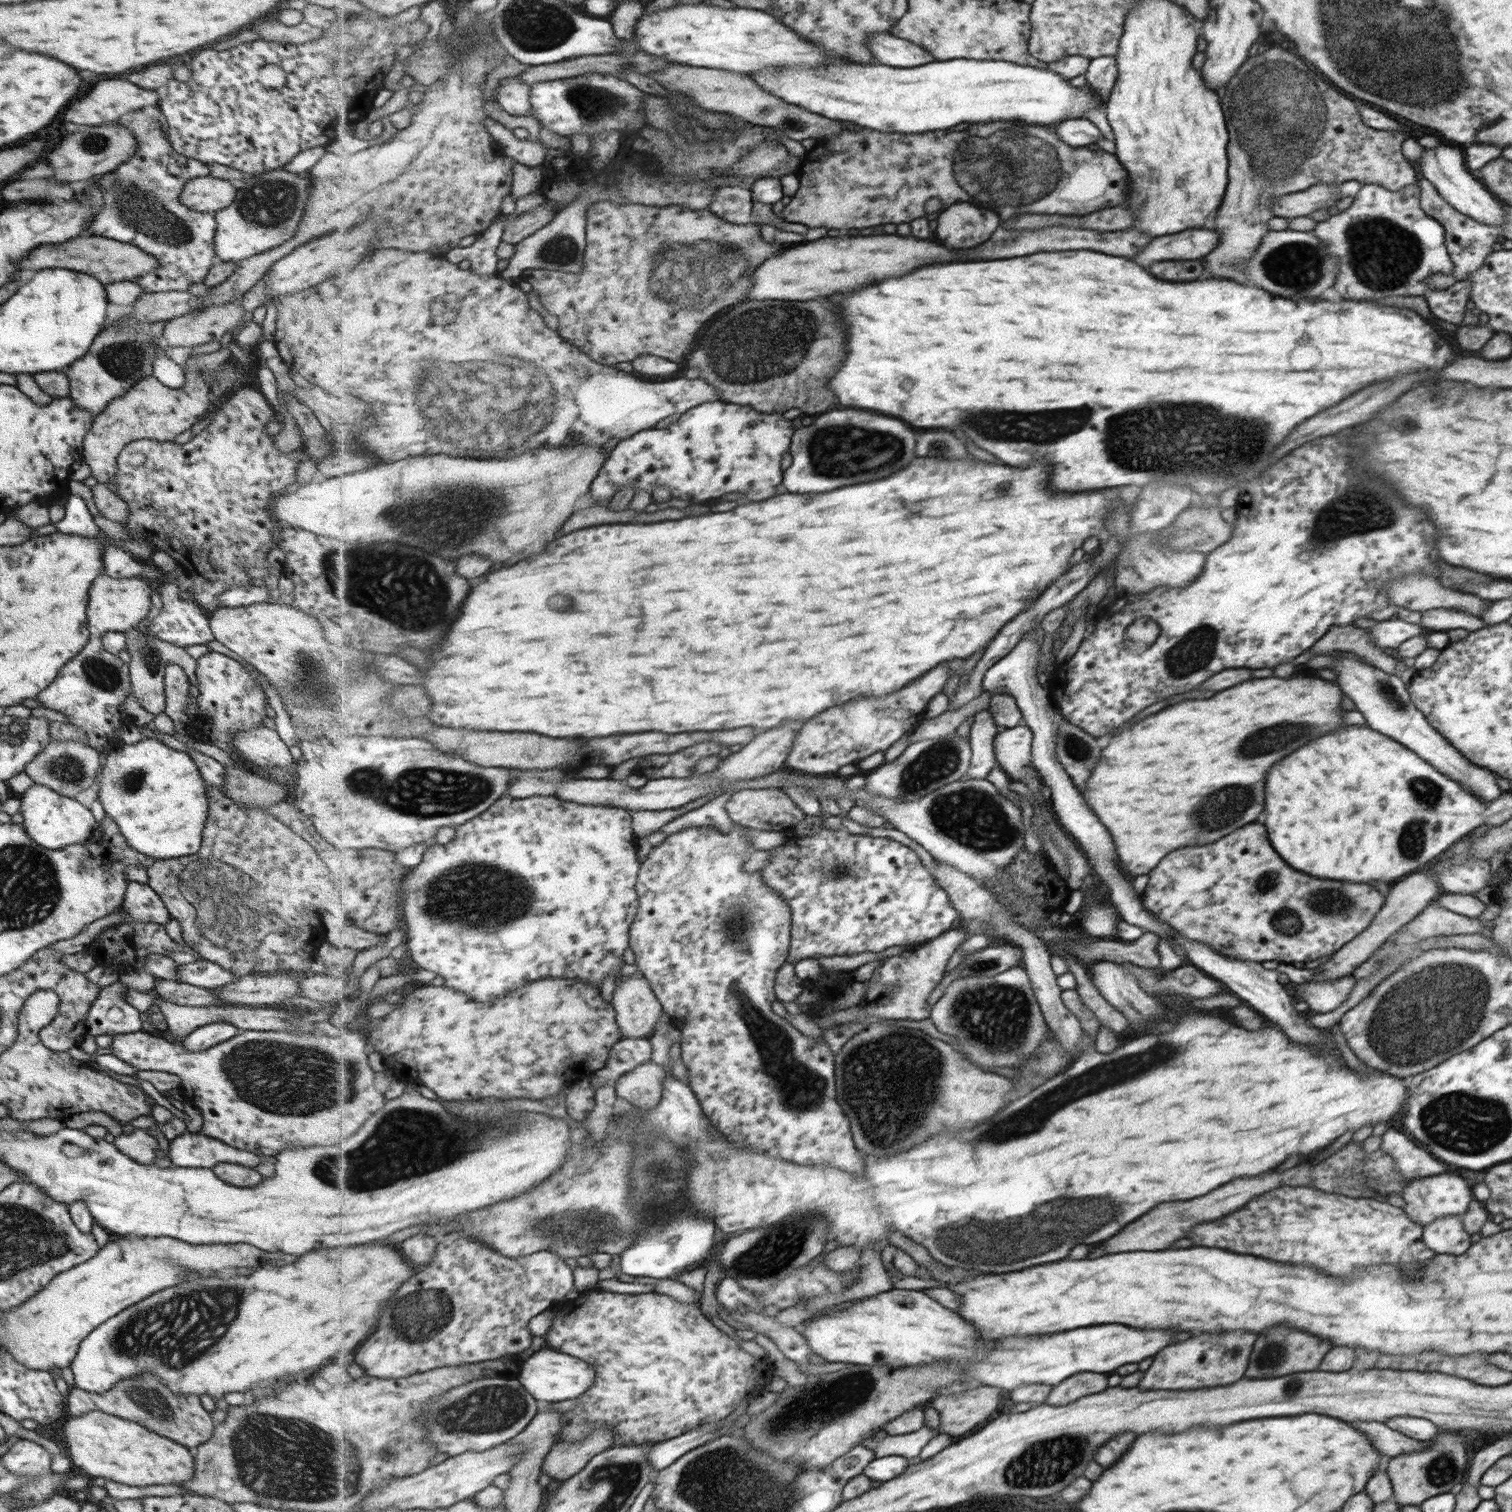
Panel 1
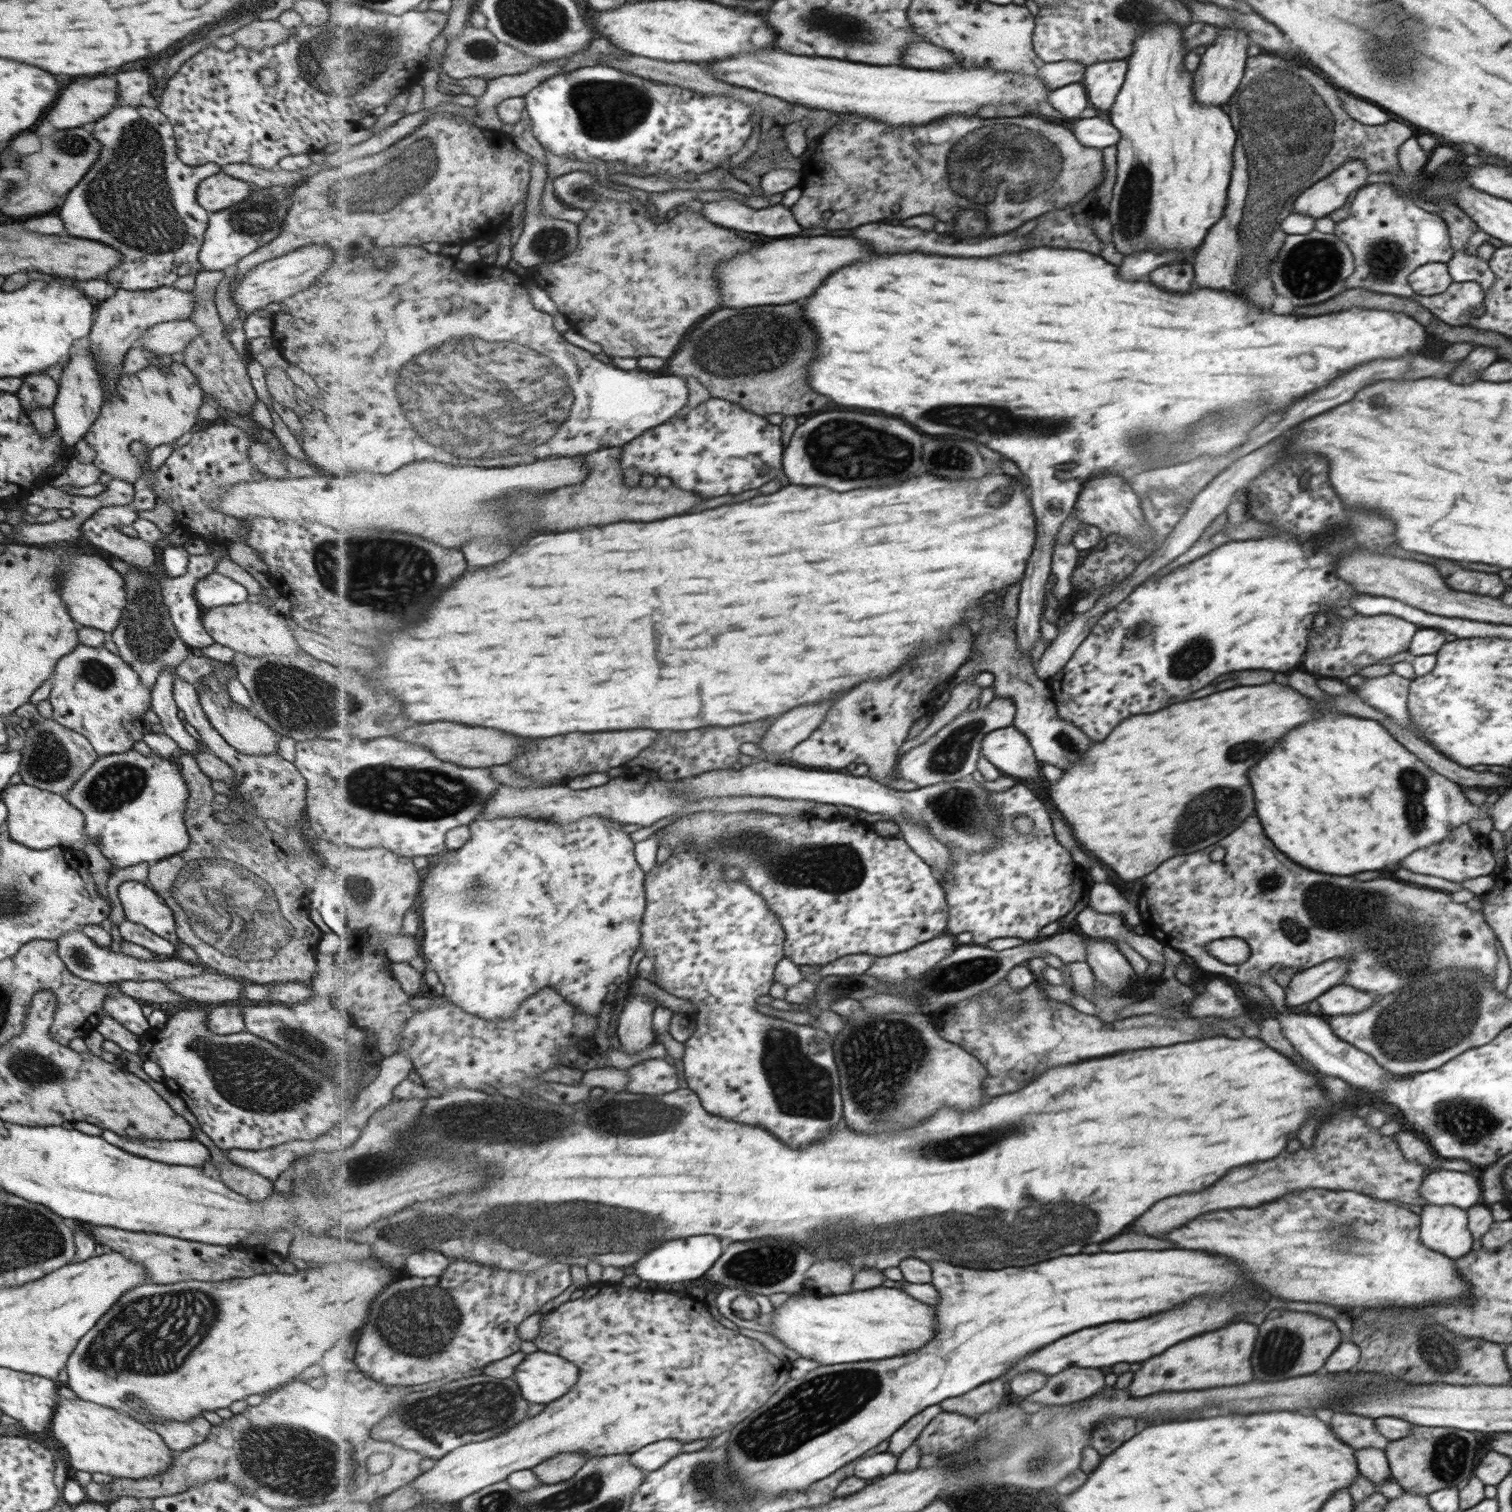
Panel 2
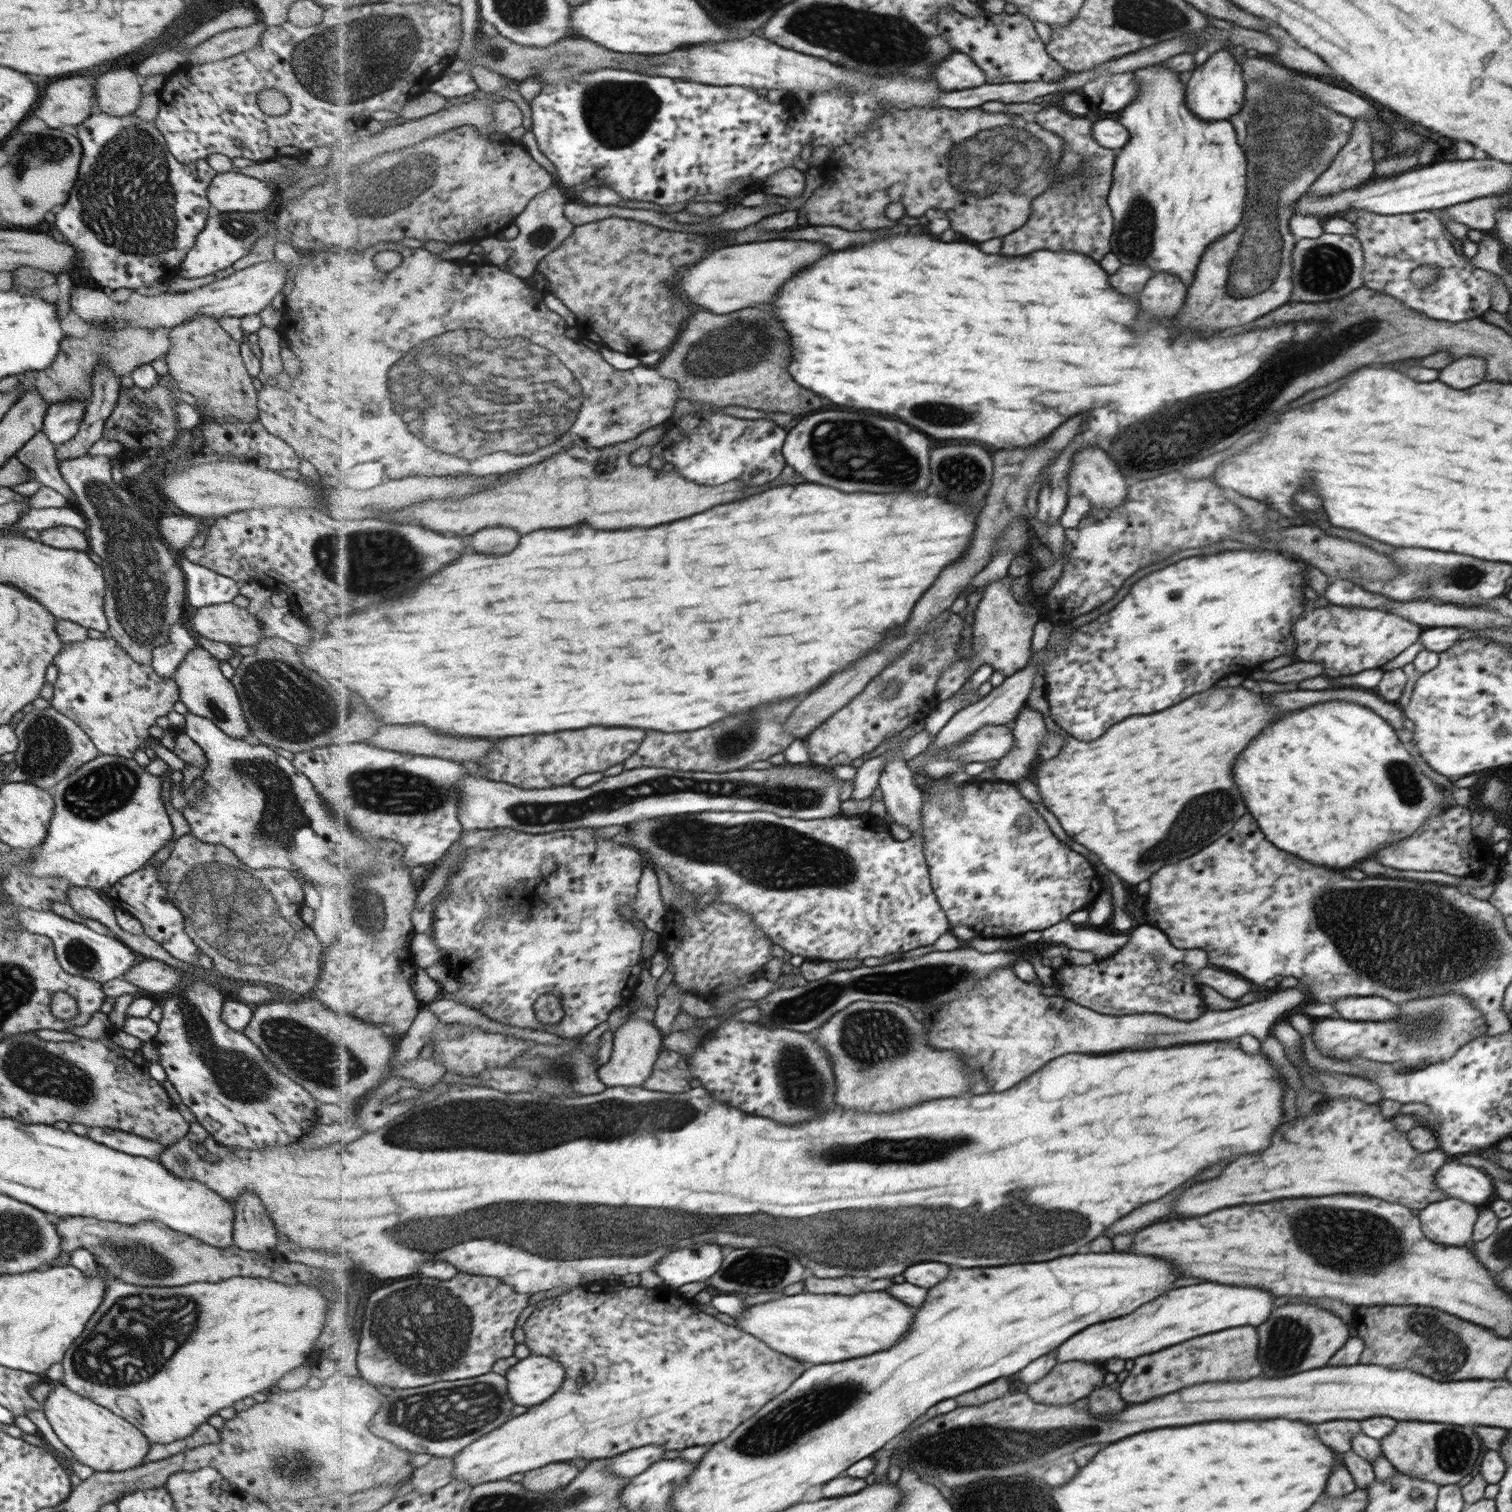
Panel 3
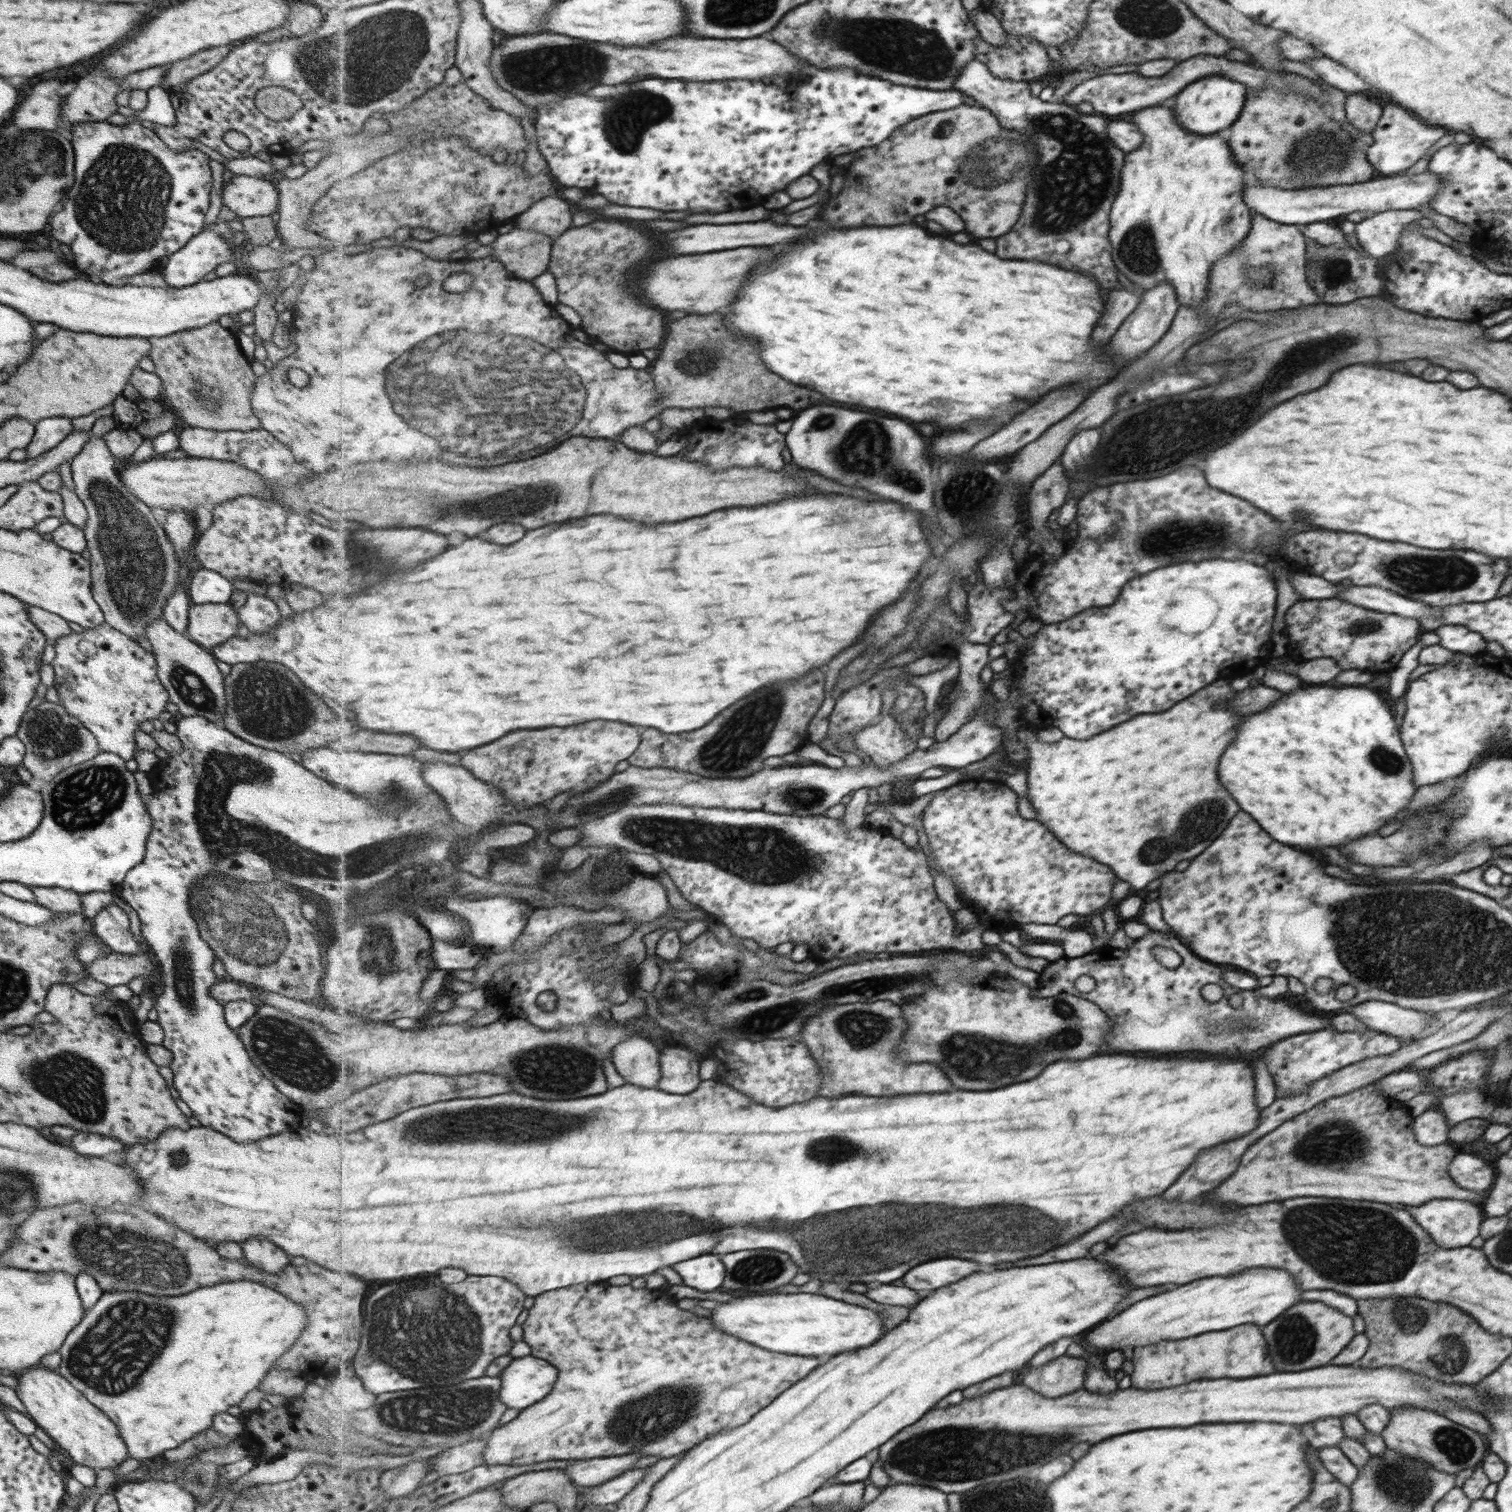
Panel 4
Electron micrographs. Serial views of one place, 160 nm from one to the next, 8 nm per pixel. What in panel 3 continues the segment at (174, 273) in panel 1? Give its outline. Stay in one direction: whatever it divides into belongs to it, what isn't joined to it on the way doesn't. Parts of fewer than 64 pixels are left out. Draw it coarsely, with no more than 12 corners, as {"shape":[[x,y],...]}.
{"shape":[[94,112],[54,226],[106,291],[181,266],[217,172]]}

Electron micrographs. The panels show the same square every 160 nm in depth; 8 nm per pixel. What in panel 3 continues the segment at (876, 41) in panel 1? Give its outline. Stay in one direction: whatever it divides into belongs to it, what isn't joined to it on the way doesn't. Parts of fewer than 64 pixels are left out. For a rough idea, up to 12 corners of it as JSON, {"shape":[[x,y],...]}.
{"shape":[[951,53],[934,70],[948,92],[978,88],[987,74],[969,54]]}

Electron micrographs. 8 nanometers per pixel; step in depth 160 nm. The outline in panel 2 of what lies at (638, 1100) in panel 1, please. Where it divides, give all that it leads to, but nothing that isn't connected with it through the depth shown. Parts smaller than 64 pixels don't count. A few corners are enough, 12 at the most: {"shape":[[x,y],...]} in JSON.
{"shape":[[672,1059],[629,1069],[628,1092],[664,1095],[682,1089]]}

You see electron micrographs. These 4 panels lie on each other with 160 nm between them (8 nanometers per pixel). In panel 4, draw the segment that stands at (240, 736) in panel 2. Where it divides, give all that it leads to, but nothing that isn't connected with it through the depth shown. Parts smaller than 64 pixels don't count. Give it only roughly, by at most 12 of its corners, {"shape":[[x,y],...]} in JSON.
{"shape":[[163,617],[147,626],[159,681],[182,717],[222,725],[215,656]]}

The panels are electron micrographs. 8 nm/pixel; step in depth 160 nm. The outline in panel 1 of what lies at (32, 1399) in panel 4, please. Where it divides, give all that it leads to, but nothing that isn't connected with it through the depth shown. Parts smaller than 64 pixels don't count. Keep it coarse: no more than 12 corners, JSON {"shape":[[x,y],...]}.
{"shape":[[99,1410],[68,1418],[74,1470],[126,1486],[182,1484],[188,1447]]}

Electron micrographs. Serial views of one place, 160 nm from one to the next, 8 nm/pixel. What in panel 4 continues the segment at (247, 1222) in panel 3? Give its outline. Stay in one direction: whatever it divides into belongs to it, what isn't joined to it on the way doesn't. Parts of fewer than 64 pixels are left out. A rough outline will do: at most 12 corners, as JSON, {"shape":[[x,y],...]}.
{"shape":[[254,1236],[242,1242],[244,1258],[264,1272],[280,1275],[288,1256]]}

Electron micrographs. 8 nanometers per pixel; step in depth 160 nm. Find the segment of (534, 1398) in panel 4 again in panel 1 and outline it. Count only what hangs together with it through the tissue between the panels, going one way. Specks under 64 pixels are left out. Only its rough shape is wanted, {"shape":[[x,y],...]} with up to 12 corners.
{"shape":[[554,1349],[517,1377],[543,1405],[580,1400],[598,1378],[590,1362]]}

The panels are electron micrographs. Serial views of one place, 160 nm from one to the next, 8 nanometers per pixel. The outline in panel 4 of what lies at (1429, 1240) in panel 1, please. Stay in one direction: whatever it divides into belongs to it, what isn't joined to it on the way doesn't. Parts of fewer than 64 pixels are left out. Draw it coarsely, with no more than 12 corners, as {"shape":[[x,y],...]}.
{"shape":[[1464,1200],[1410,1208],[1438,1246],[1462,1248],[1481,1234],[1482,1212]]}

